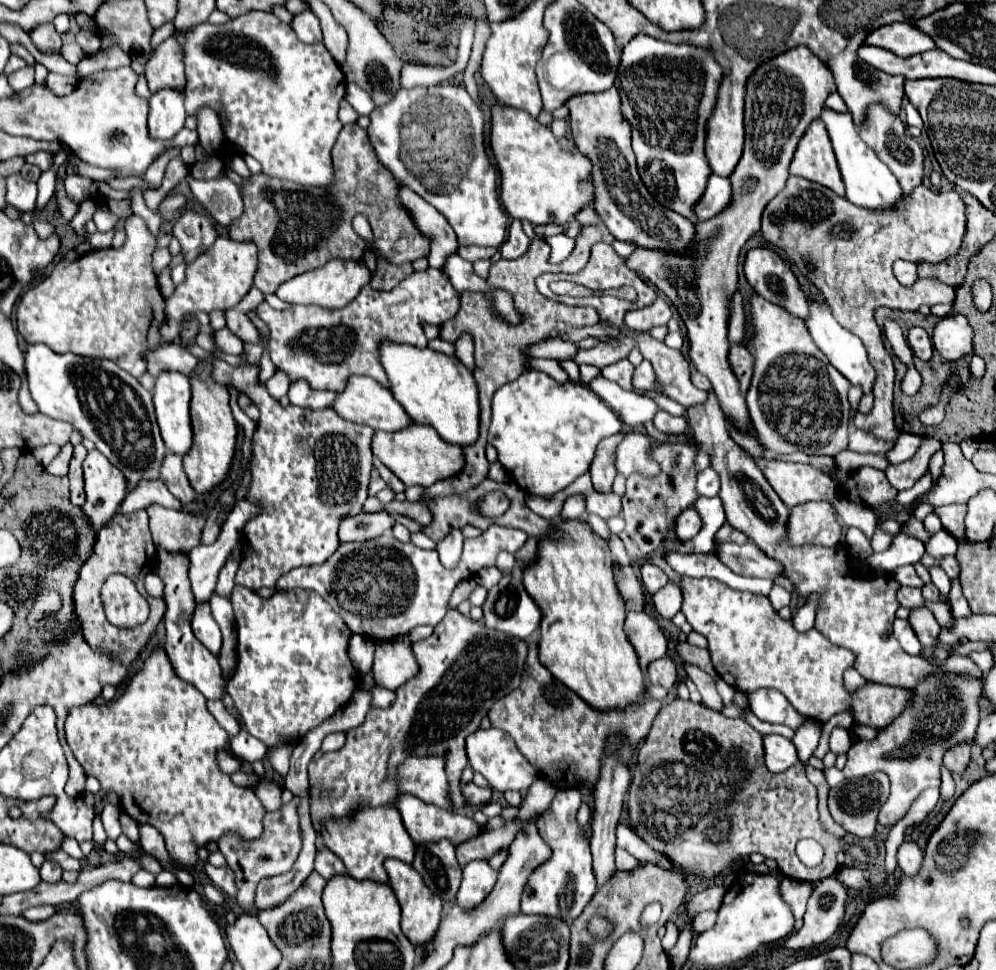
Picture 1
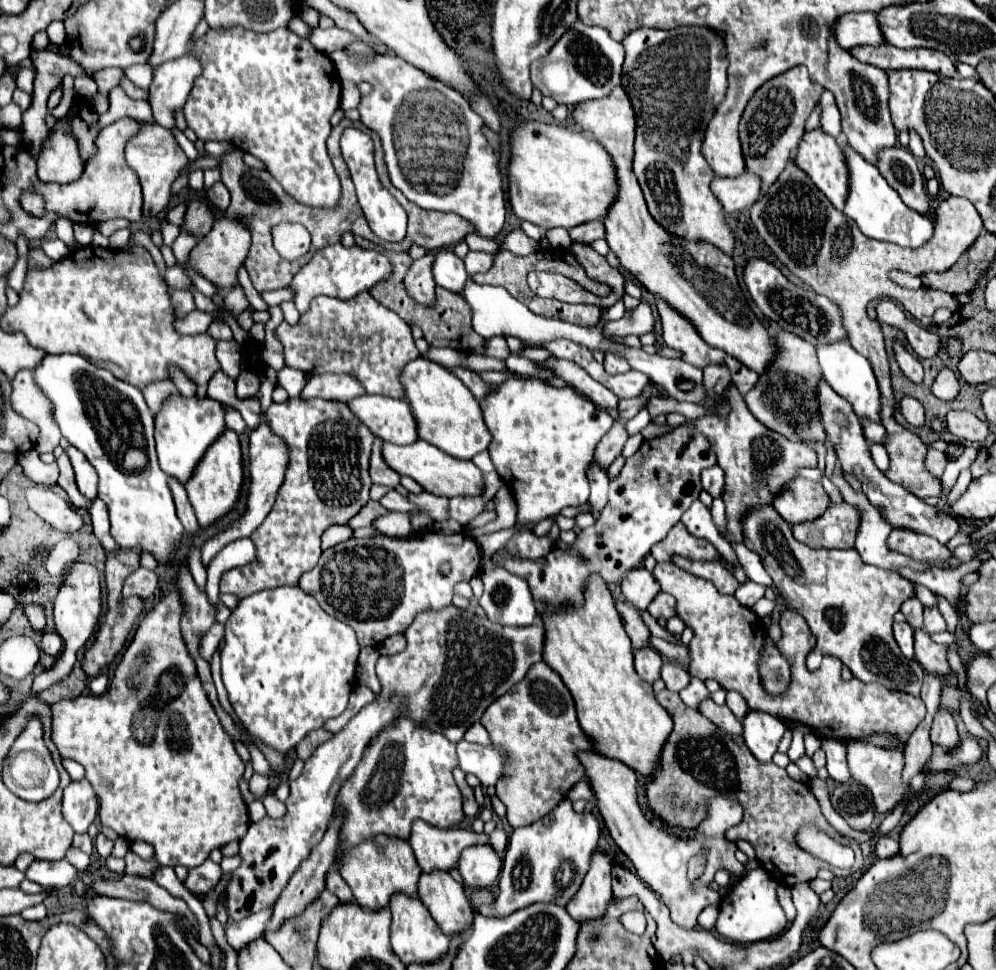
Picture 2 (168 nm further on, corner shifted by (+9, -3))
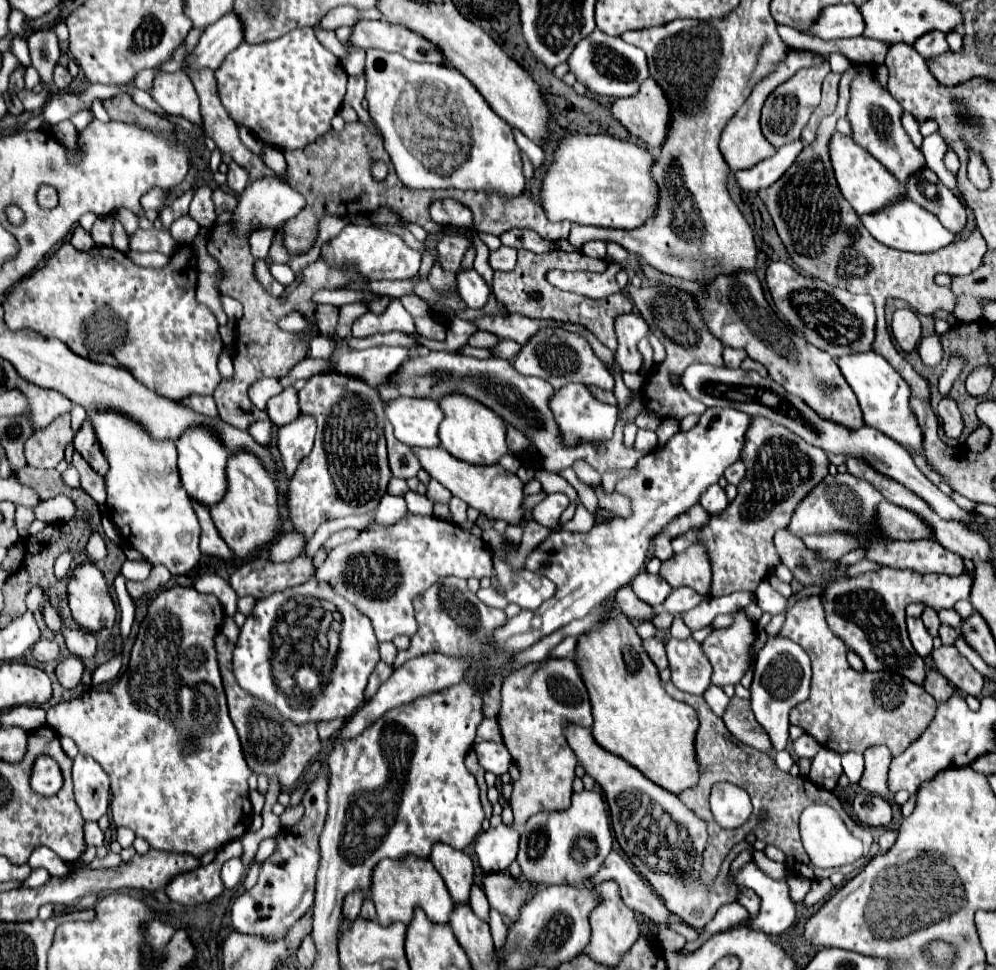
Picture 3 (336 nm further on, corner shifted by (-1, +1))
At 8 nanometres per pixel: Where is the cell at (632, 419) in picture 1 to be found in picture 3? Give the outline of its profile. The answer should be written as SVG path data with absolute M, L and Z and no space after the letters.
M545 327L539 329L523 347L521 351L513 357L511 365L521 373L521 375L531 375L531 377L541 377L547 383L551 383L555 389L561 389L567 383L583 383L583 385L595 385L601 389L611 391L613 389L613 379L611 373L607 371L605 363L593 353L589 341L573 331L567 331L563 327Z

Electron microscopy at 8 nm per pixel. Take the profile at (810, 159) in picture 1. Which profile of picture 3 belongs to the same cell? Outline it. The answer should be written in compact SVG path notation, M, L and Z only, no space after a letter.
M835 133L831 139L831 161L833 161L833 171L839 183L839 189L843 197L849 199L851 207L859 213L875 213L881 211L883 207L889 207L891 203L897 203L907 195L905 187L867 151L863 151L857 143L853 143L851 137L845 137L841 133Z

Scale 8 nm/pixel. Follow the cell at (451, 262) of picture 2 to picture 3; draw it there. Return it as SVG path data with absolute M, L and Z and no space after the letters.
M459 271L457 273L457 285L459 285L459 295L471 309L483 309L487 299L489 299L489 285L485 279L475 271Z

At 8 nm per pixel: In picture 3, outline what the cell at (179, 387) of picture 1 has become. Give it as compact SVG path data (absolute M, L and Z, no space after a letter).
M189 431L183 439L175 441L179 451L179 473L185 491L189 497L205 507L219 503L227 491L227 451L215 443L215 435L207 435L207 431Z

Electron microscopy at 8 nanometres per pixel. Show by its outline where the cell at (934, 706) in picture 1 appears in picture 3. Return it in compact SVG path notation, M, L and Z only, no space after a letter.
M871 747L865 751L865 771L859 785L883 799L891 797L887 791L887 771L891 765L891 753L885 747Z

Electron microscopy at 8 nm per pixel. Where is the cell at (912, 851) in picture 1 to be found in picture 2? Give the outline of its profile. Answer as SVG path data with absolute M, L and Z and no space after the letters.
M879 837L877 839L877 847L875 847L875 853L879 859L889 859L889 857L895 857L899 853L899 843L891 837Z

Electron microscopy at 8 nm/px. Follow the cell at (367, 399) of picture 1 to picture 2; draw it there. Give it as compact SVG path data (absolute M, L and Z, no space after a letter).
M359 395L347 403L351 413L369 431L383 441L409 445L417 441L417 427L405 399L389 399L383 395Z

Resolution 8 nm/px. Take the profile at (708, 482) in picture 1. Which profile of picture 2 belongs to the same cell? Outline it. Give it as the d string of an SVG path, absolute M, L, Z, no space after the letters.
M713 465L705 471L701 471L701 487L711 495L711 497L721 497L723 487L725 487L725 473L721 471L719 465Z

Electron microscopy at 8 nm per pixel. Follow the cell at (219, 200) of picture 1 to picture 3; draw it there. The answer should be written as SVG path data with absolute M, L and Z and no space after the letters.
M235 161L229 165L229 173L227 173L227 185L235 191L235 193L241 193L249 183L249 173L245 167L237 165Z

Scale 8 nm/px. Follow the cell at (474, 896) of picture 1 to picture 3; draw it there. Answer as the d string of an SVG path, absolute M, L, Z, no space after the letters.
M505 823L483 831L475 841L475 853L485 871L505 871L515 861L517 849L519 831Z

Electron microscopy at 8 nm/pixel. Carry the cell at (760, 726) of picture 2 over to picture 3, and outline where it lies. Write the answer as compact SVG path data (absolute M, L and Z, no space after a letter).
M779 635L769 637L765 647L759 651L755 661L755 675L751 683L751 709L759 725L771 737L775 751L785 749L789 741L789 711L809 697L811 683L811 661L809 655L789 639Z

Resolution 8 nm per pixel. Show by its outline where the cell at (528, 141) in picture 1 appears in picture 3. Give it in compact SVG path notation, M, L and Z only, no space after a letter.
M569 135L561 141L555 151L555 161L547 171L547 177L541 187L541 203L547 211L547 217L553 221L571 221L579 225L607 227L607 229L637 229L655 215L655 203L659 203L659 189L655 187L651 167L651 153L631 141L621 141L611 135Z

